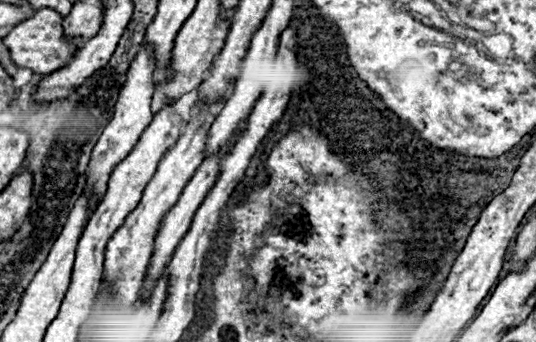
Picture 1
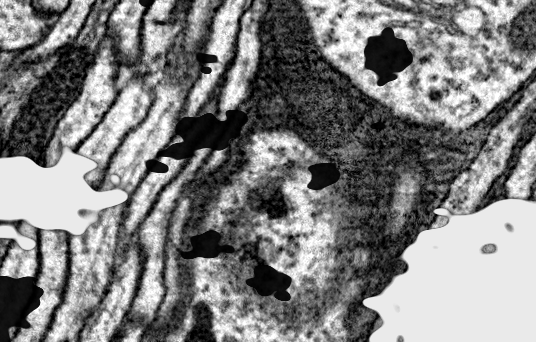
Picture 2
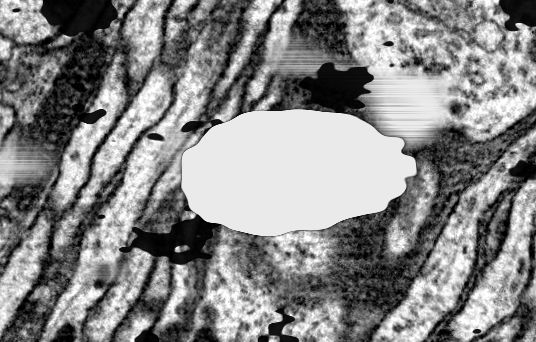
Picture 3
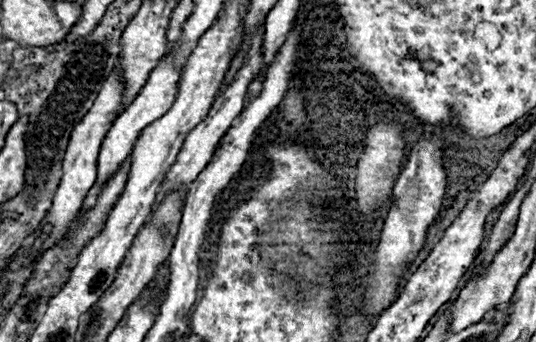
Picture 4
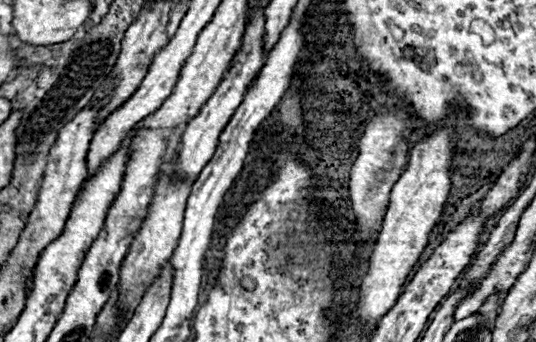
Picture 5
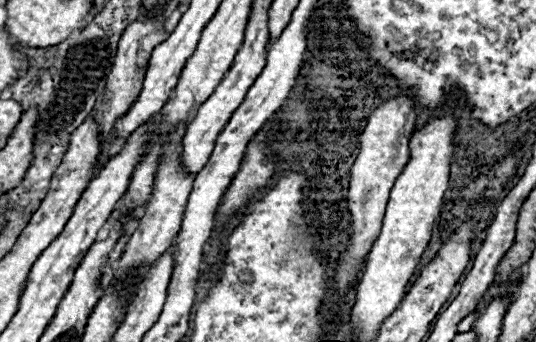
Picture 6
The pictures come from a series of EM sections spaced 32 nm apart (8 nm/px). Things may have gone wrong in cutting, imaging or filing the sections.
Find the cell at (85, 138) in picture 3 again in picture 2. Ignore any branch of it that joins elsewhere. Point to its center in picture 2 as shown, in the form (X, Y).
(99, 90)

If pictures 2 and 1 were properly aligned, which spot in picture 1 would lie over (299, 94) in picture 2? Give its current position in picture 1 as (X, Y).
(332, 110)

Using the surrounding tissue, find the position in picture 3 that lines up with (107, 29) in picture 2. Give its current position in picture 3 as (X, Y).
(124, 25)

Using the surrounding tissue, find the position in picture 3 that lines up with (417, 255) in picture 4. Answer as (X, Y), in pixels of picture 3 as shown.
(417, 259)

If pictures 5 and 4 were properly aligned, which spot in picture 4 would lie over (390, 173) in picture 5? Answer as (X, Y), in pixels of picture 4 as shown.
(392, 168)

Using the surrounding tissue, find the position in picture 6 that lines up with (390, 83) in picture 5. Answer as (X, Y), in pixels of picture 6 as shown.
(392, 82)

